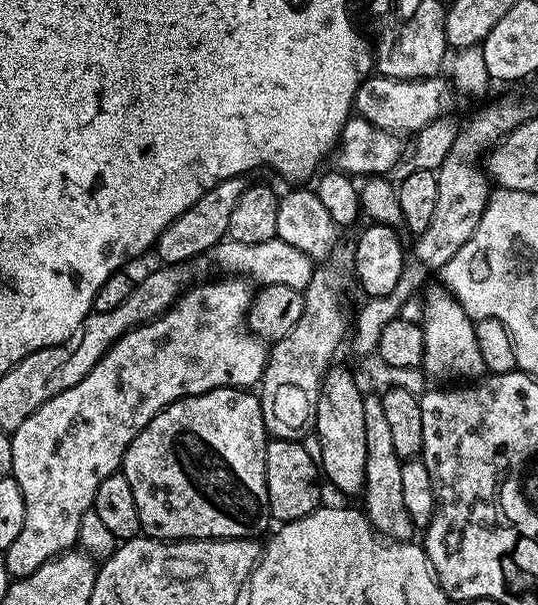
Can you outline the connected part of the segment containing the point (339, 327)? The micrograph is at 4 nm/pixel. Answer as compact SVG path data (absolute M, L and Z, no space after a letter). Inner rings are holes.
M334 251L328 260L320 266L314 267L311 282L303 290L305 305L303 314L299 314L299 322L283 339L276 341L268 349L265 361L265 372L261 376L259 395L261 397L261 409L263 410L263 422L266 433L275 440L304 441L305 435L312 433L317 426L317 403L321 401L321 383L325 381L325 374L334 363L333 355L341 344L341 339L346 339L347 322L345 326L345 308L341 305L341 295L348 286L348 278L354 275L352 251Z

